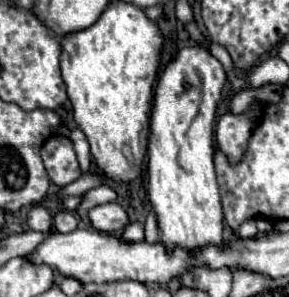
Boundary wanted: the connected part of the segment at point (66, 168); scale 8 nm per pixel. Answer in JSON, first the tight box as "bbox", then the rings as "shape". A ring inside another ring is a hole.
{"bbox":[41,135,81,187],"shape":[[[63,135],[49,137],[41,149],[41,157],[49,173],[49,179],[55,185],[65,187],[81,177],[81,167],[69,137]]]}

